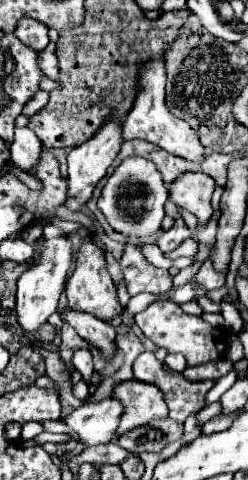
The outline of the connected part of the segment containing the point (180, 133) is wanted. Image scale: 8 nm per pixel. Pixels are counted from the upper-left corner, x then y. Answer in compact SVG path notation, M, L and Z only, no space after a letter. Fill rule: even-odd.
M154 56L154 60L146 60L142 64L142 88L134 100L134 108L128 112L124 120L124 140L142 138L146 142L152 142L160 148L166 148L170 154L186 158L186 160L202 160L204 158L204 146L198 140L198 134L180 118L170 114L166 106L166 62L162 56Z

